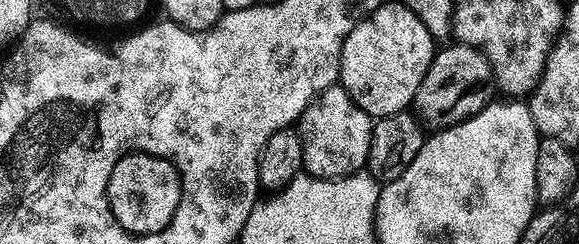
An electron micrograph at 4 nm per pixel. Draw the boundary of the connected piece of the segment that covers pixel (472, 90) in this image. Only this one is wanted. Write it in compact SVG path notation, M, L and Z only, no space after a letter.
M450 43L435 52L424 75L424 83L420 83L414 96L413 108L427 126L459 125L476 115L484 106L491 104L495 96L493 93L496 93L496 82L494 67L489 59L471 45Z

